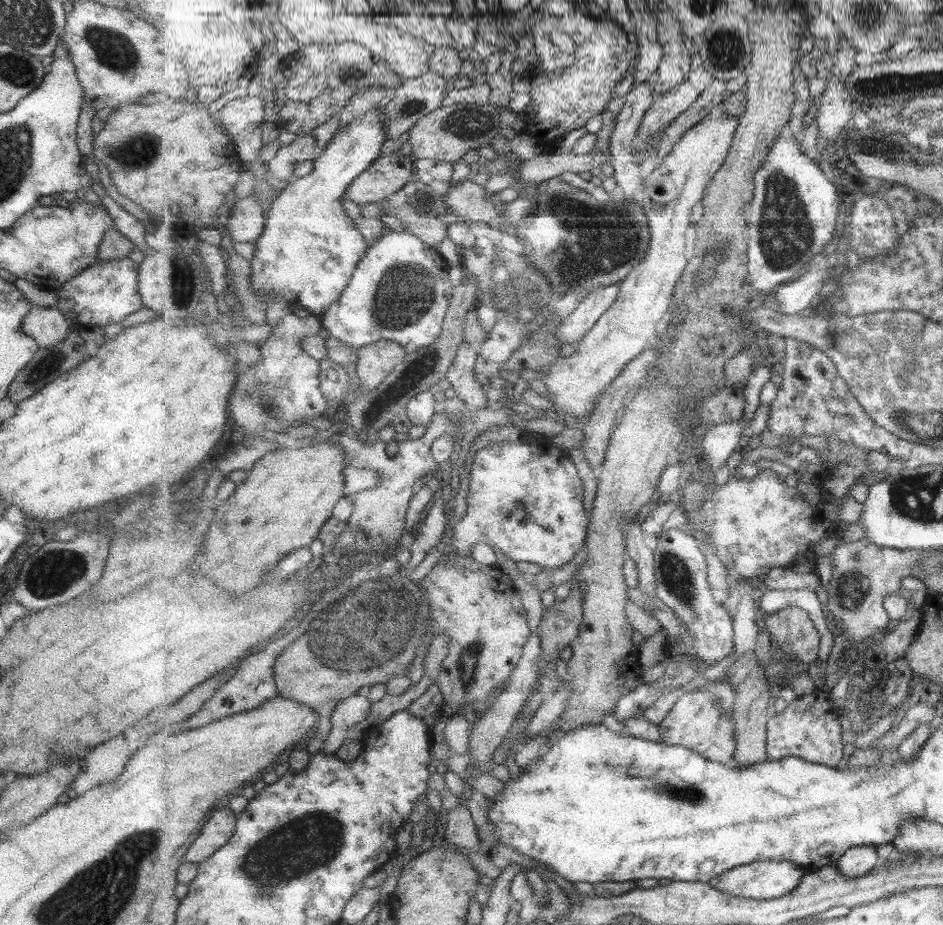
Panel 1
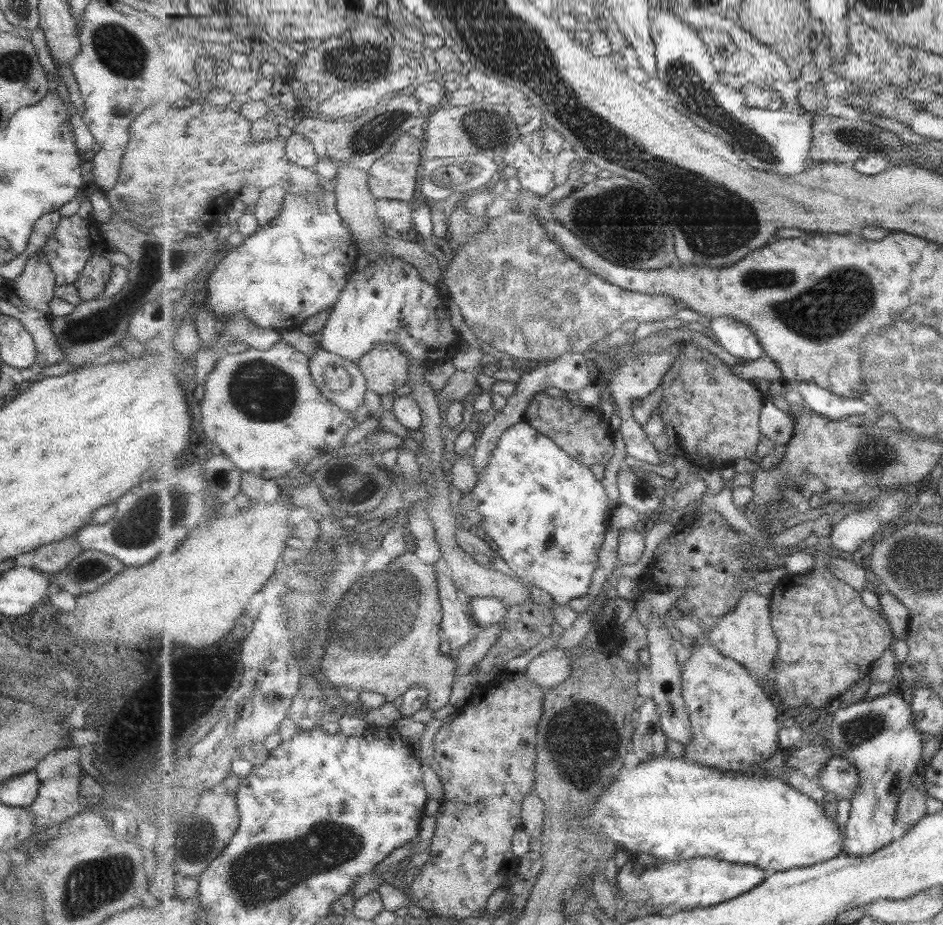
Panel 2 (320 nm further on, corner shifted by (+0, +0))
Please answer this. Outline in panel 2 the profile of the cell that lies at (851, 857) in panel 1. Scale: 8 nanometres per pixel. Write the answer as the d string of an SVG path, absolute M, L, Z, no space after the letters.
M885 693L849 708L839 708L829 720L829 743L836 755L852 762L860 774L860 785L850 798L851 808L844 830L847 855L873 854L891 844L898 835L898 804L903 793L914 785L923 754L921 731L913 711L901 694Z

